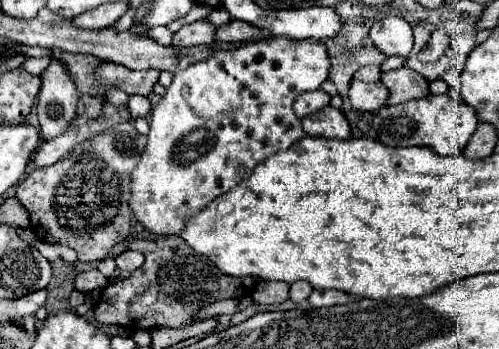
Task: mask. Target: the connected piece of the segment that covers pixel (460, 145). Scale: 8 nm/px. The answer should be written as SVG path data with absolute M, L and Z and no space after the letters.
M428 94L428 98L418 98L412 102L402 102L398 106L384 106L374 116L374 130L378 132L378 140L386 146L430 146L440 156L454 156L462 154L464 146L468 144L470 136L478 126L476 110L468 104L454 104L448 94Z

